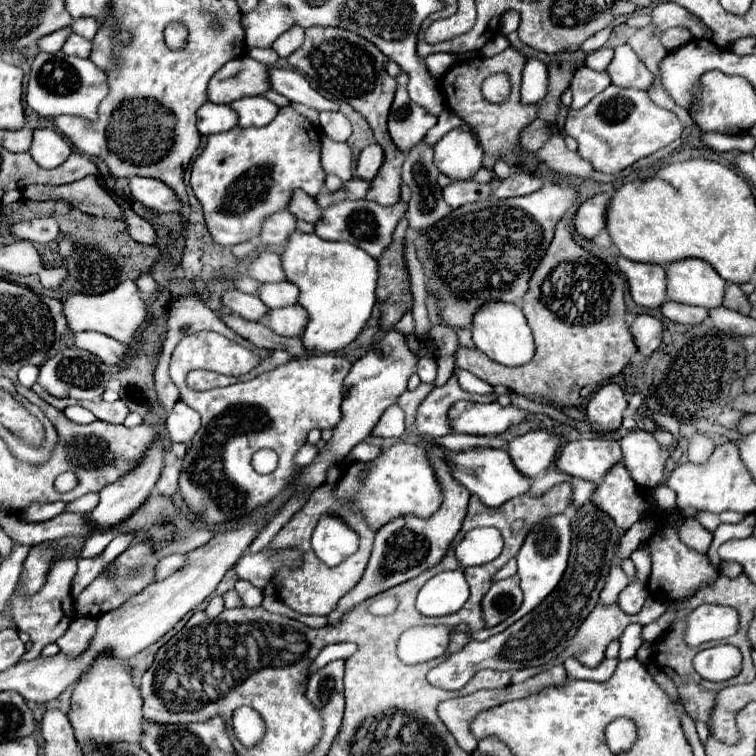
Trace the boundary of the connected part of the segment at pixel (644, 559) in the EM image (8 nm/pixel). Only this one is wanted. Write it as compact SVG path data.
M637 549L637 551L631 555L631 561L635 563L635 569L637 569L635 579L647 581L647 579L649 579L649 573L651 573L651 559L649 559L649 555L647 555L645 551Z

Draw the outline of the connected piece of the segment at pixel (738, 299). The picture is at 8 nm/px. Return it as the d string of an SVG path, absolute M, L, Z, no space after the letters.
M735 283L727 285L723 305L725 305L727 309L739 311L739 313L743 313L743 315L749 315L749 313L751 313L751 309L753 309L753 305L749 303L749 297L747 297L747 295L739 289L739 285L735 285Z

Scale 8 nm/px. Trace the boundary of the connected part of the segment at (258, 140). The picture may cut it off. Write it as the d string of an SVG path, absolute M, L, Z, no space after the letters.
M283 107L267 127L259 127L259 129L235 127L225 133L209 135L203 153L193 163L191 187L195 191L195 197L203 205L205 223L215 243L229 247L257 237L261 233L263 219L273 215L275 211L287 209L291 195L297 189L305 191L307 195L317 195L325 183L325 171L319 163L319 155L321 155L319 135L313 129L309 131L309 121L293 107Z

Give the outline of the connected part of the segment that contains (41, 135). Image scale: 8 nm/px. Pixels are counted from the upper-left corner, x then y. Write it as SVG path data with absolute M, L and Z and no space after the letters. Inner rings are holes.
M35 129L35 139L31 145L29 155L41 165L41 167L59 167L67 155L71 155L71 145L53 129Z

